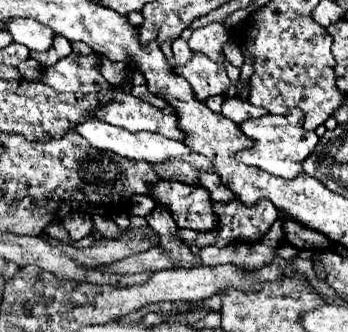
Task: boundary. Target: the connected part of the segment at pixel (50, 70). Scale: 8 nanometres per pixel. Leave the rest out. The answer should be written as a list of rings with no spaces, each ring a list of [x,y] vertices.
[[[70,53],[68,57],[60,59],[56,65],[42,69],[40,81],[60,93],[62,91],[96,93],[110,87],[110,83],[96,69],[98,65],[100,65],[100,57],[96,53],[90,55]]]

